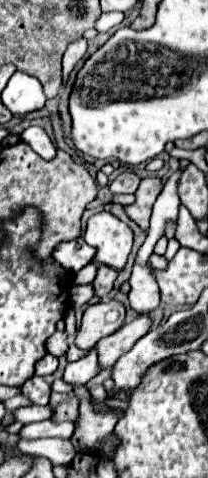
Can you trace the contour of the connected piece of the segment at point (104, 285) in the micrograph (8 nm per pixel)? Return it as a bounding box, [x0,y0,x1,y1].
[91,266,117,298]

